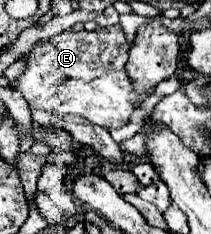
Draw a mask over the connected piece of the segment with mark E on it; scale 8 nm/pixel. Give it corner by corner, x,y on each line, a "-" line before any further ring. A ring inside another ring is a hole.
119,24
107,26
107,28
95,28
93,32
61,32
49,42
37,42
27,58
27,70
17,82
17,90
23,94
23,98
29,102
31,110
47,110
57,116
75,114
81,118
87,118
89,122
103,126
103,128
121,128
129,122
133,114
133,104
143,102
151,92
147,94
135,94
131,78
127,76
125,64
128,59
129,45
125,38
125,32

